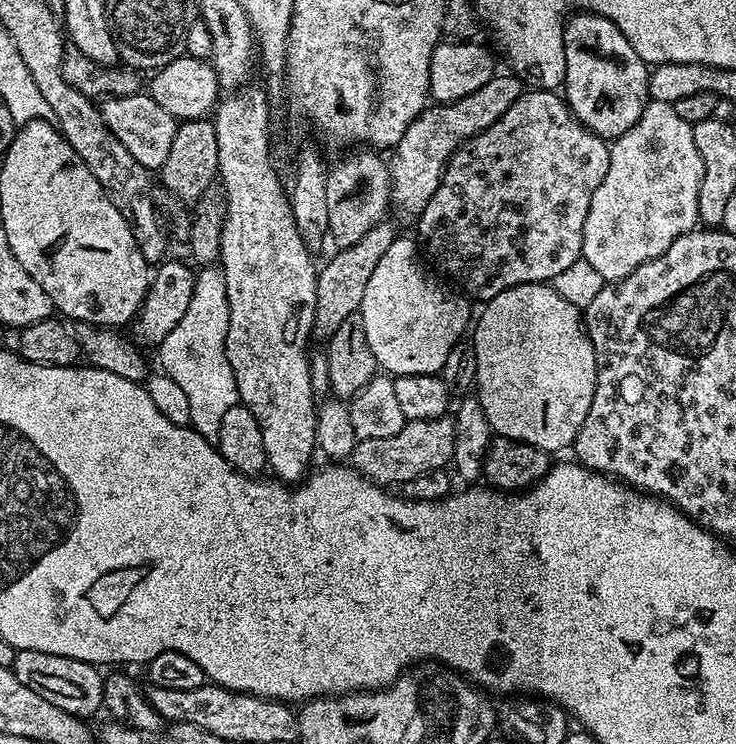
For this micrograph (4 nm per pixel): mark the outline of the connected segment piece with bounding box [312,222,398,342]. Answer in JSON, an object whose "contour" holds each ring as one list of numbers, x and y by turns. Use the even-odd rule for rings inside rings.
{"contour":[[381,222,375,224,366,235,354,246,348,246,333,251,333,256,316,273,316,305,314,306,314,320,312,331,320,342,326,342,342,326,350,314,359,312,362,306,362,297,366,295,366,285,370,283,370,274,378,267,378,262,386,250,398,239,395,223]]}

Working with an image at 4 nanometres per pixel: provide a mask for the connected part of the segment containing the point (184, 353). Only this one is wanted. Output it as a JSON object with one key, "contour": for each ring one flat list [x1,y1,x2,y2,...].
{"contour":[[216,266,201,267,195,273,194,294,190,294,190,306,186,306,186,314,178,321,178,326,166,334,164,341,158,345,160,364,163,375,174,378,178,386,186,394,190,405,190,424,202,438,219,441,222,430,222,417,226,410,238,404,240,395,234,382,234,370,230,370,230,358,226,358,226,330,230,326,230,302,226,298,226,278,223,271]]}

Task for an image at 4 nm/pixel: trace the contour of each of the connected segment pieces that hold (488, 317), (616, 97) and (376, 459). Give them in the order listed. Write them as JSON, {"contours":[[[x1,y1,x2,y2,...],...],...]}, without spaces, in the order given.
{"contours":[[[548,282,519,284,487,301,483,308,480,321,479,316,475,321,470,345,477,356,474,396,485,412,491,431,497,436,538,446,549,454,555,454,559,448,571,449,578,430,582,430,582,422,586,422,586,414,590,414,596,385,596,355,581,309,566,302]],[[580,10,564,25,564,53,566,54,566,74,562,95,573,116,606,141,614,141,622,134,626,134,642,118,642,112,646,110,650,101,649,65,645,64,642,58,638,58,634,46,626,42,626,34,622,34,622,30,618,30,618,26,605,16]],[[445,414,429,420,410,420,390,438,357,440,350,457,351,467,372,483,381,486,402,486,427,472,439,472,453,463,456,422]]]}

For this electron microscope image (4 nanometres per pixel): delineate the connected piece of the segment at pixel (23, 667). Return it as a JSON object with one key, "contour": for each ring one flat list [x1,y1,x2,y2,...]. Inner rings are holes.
{"contour":[[19,650,11,670,18,682,22,682,22,686,30,686,38,698,54,702,54,706,66,710,72,716,89,718,96,711,101,711,104,702,104,676,97,665,74,658,62,658,58,654,42,654,42,650]]}

